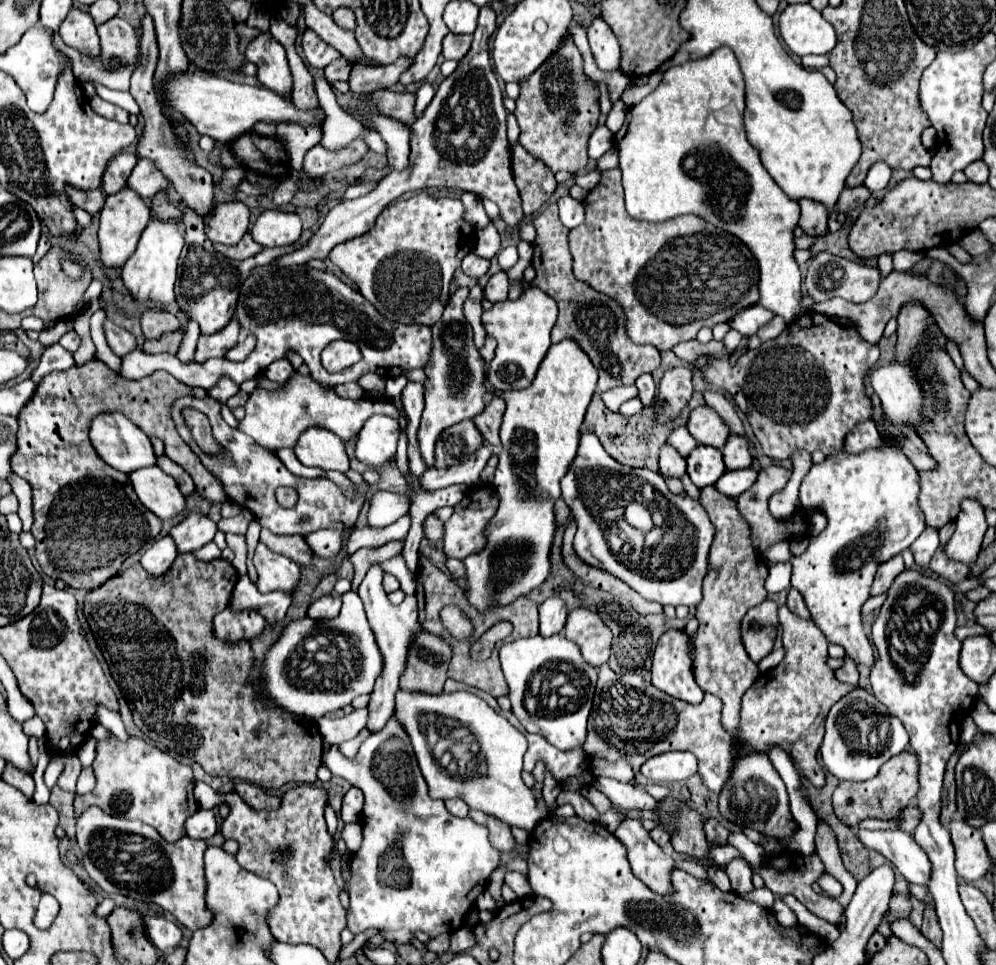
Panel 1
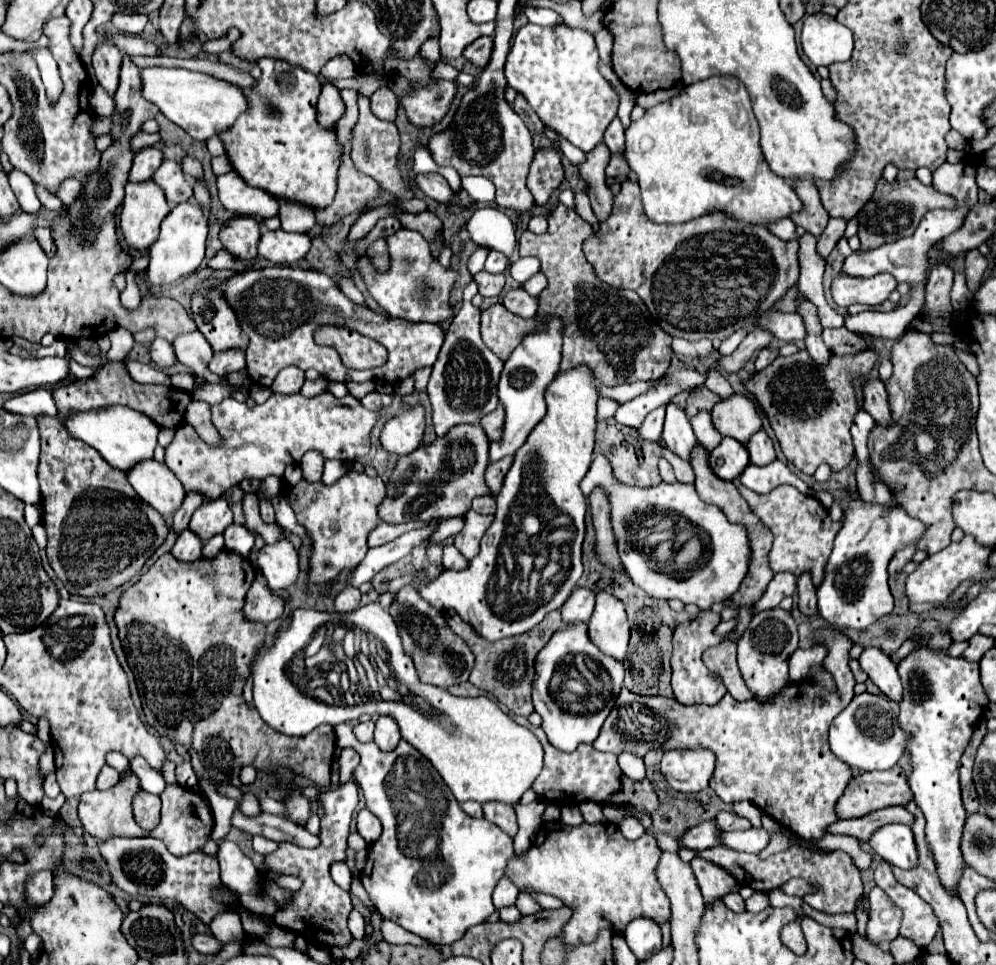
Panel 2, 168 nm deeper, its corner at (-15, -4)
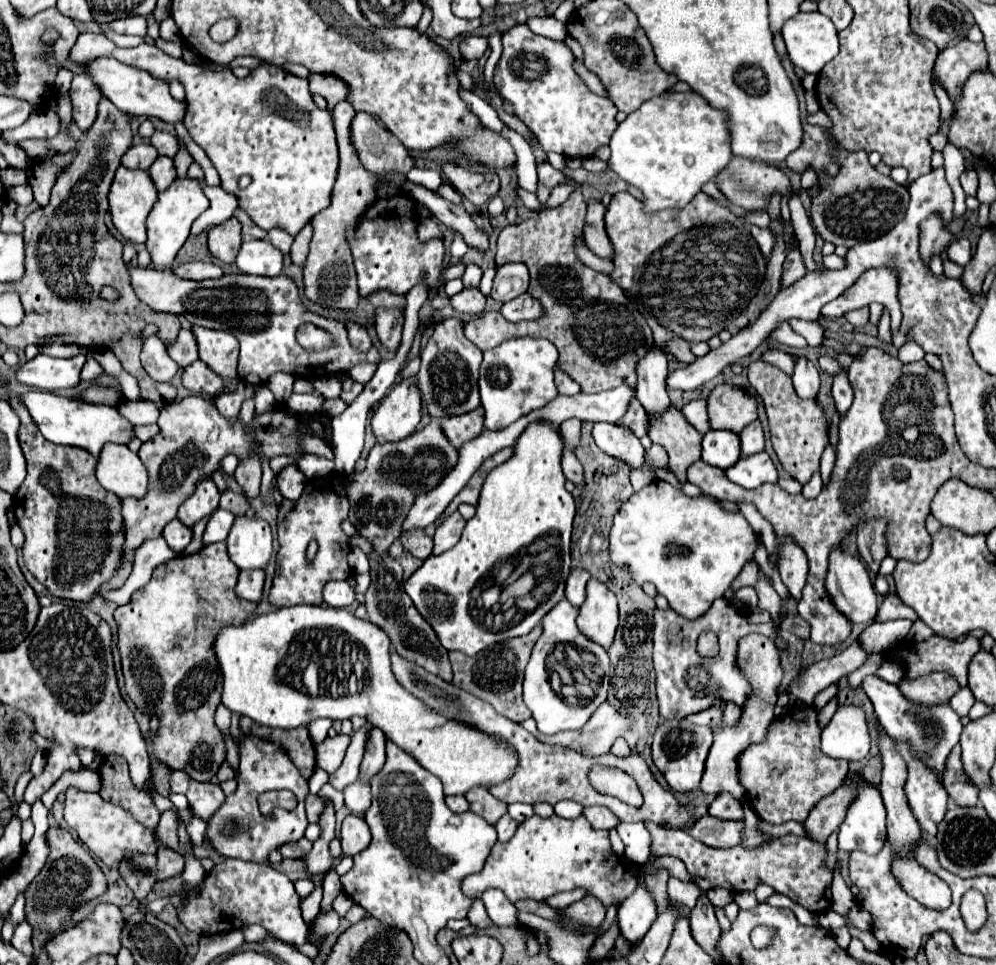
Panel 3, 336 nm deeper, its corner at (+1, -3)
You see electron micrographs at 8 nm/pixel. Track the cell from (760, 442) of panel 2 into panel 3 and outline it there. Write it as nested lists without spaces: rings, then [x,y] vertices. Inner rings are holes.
[[[752,421],[748,427],[742,429],[740,449],[742,449],[742,457],[760,453],[764,449],[764,431],[762,431],[760,421]]]

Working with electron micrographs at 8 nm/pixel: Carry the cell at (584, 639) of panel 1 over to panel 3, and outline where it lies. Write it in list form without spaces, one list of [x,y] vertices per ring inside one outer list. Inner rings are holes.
[[[590,579],[586,585],[586,601],[580,607],[576,625],[588,639],[600,643],[604,649],[614,641],[618,627],[618,601],[616,595],[598,579]]]

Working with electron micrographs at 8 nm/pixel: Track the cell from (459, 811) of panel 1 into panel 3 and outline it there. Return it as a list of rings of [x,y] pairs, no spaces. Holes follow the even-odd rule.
[[[458,795],[458,797],[446,797],[446,805],[448,805],[454,813],[464,813],[464,811],[470,809],[466,797],[462,797],[462,795]]]

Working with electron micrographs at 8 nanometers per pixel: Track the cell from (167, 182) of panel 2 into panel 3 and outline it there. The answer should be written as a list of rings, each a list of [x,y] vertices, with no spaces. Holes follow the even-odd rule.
[[[158,157],[152,167],[148,169],[158,193],[162,193],[166,187],[170,187],[176,179],[176,169],[174,169],[174,161],[170,157]]]

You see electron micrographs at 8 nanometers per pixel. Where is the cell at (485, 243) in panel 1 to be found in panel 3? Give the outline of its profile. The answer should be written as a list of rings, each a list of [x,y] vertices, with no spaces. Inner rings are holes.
[[[468,265],[466,267],[466,273],[462,277],[464,287],[478,287],[480,285],[480,279],[482,279],[482,269],[478,265]]]

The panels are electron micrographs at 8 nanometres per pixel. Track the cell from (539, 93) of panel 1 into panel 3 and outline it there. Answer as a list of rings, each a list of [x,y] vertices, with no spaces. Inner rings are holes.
[[[598,199],[588,201],[586,223],[584,223],[584,239],[586,245],[598,255],[612,259],[612,243],[604,231],[604,205]]]

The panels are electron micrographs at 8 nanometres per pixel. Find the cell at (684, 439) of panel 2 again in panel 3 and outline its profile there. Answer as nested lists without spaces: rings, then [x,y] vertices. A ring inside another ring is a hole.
[[[652,349],[638,363],[638,393],[636,399],[642,403],[648,415],[662,415],[670,407],[670,399],[664,387],[668,377],[668,361],[660,349]]]

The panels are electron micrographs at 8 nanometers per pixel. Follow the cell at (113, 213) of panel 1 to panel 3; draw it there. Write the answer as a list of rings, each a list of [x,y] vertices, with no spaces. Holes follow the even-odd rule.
[[[118,167],[114,183],[108,193],[110,201],[110,213],[112,213],[112,223],[116,231],[130,243],[144,243],[146,241],[146,217],[150,209],[154,207],[158,199],[158,191],[148,175],[148,171],[136,171],[136,169],[126,169]]]

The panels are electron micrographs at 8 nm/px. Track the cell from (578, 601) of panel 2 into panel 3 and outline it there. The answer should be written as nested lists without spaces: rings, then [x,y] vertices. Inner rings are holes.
[[[582,569],[570,571],[570,575],[568,575],[568,579],[566,579],[566,599],[568,599],[574,607],[580,607],[580,605],[584,603],[584,597],[586,597],[584,587],[586,587],[588,579],[590,579],[588,571],[582,571]]]

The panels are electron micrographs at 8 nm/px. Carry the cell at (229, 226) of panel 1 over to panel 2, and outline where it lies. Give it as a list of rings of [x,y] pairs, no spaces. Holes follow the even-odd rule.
[[[248,216],[232,218],[226,226],[222,226],[220,240],[234,258],[252,260],[256,258],[256,246],[260,240],[260,224],[256,218],[248,218]]]

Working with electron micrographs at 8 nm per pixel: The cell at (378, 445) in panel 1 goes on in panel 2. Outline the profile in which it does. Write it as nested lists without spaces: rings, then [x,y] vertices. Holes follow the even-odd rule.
[[[420,404],[410,406],[406,412],[390,418],[384,424],[380,434],[382,448],[398,456],[404,456],[406,452],[414,452],[422,442],[424,426],[426,426],[424,406]]]

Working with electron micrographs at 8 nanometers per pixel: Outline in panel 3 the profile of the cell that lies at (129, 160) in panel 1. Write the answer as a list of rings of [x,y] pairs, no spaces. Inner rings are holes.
[[[140,143],[140,145],[132,145],[124,153],[122,165],[128,167],[128,169],[142,169],[142,171],[146,171],[156,157],[158,157],[158,153],[156,153],[156,149],[152,145]]]

